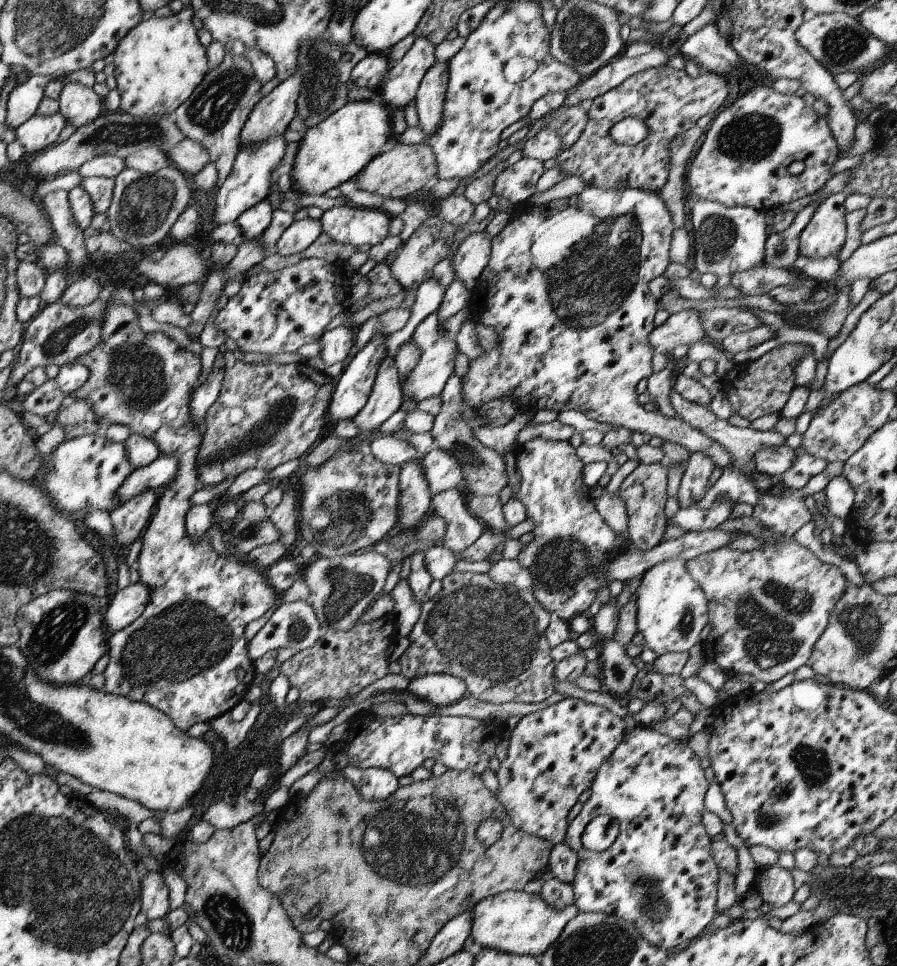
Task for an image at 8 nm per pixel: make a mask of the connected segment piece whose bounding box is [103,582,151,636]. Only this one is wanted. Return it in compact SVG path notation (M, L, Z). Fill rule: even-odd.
M141 582L131 584L123 590L117 590L103 614L105 616L103 630L107 632L107 636L123 630L135 618L139 618L145 606L149 604L149 600L151 600L151 588Z

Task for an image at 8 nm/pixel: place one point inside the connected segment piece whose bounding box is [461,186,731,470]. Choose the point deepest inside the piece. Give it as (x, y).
(586, 352)

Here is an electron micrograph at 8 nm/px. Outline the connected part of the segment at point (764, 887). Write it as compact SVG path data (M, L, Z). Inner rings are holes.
M777 864L767 868L761 874L761 878L755 880L755 886L757 886L759 896L763 898L763 902L773 904L775 908L785 906L787 902L791 902L793 892L797 890L797 888L793 888L793 880L791 880L789 870L781 868Z

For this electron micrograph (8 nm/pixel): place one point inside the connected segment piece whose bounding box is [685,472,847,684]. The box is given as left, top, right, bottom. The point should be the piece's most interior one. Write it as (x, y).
(765, 609)

